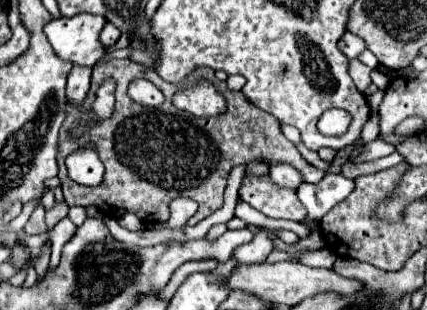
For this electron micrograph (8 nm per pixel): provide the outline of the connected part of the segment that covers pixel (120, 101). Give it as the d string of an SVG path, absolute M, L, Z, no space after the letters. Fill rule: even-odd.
M109 59L93 67L91 89L87 93L83 105L85 113L81 119L85 119L91 113L91 101L95 101L95 91L99 89L99 83L103 79L115 79L117 83L115 111L111 119L93 123L81 137L71 139L71 127L79 123L79 119L69 115L59 135L57 176L61 179L65 203L69 207L93 205L103 215L113 219L119 219L125 213L135 213L143 223L155 223L169 219L169 203L173 199L189 197L199 203L197 213L189 219L189 225L197 225L201 219L209 217L213 211L223 207L223 193L227 187L227 179L231 169L237 165L249 165L251 161L257 159L263 159L269 165L281 161L293 165L301 173L305 183L319 183L323 179L323 171L307 163L297 151L297 147L285 139L279 121L275 117L249 103L241 91L229 91L223 81L215 79L215 71L211 71L209 67L195 69L191 77L185 79L185 83L187 87L193 87L199 81L207 79L211 85L217 87L217 91L227 101L227 111L217 117L191 117L189 113L175 109L171 97L177 93L177 85L159 79L159 75L153 69L133 63L131 59ZM137 77L155 83L165 95L165 105L149 109L131 101L127 95L127 85ZM81 139L87 139L87 143L95 143L95 147L99 149L99 157L105 165L105 177L97 187L79 185L71 181L67 175L65 157L75 149L79 149Z

